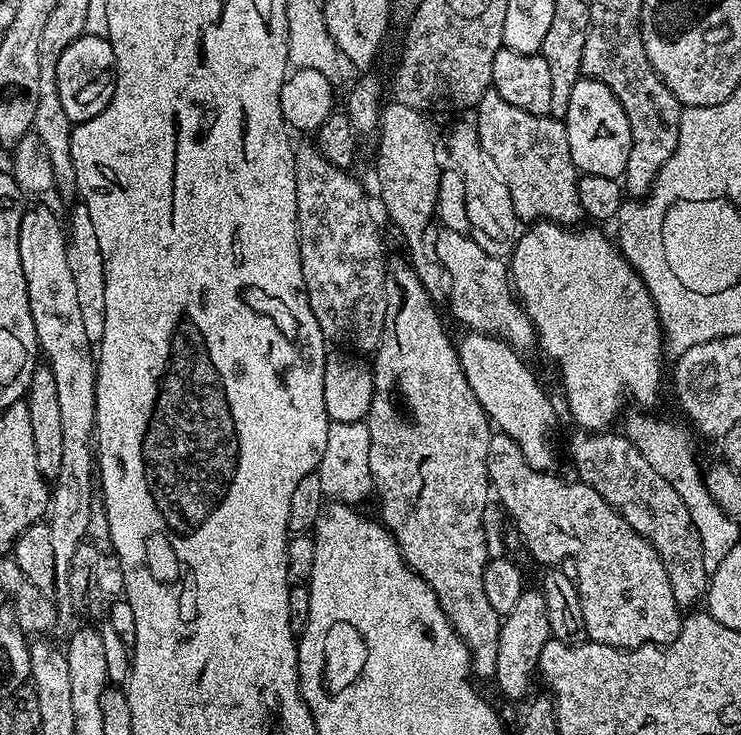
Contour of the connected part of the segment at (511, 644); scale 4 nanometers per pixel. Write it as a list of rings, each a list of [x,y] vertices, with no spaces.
[[[525,587],[522,598],[514,605],[514,610],[500,621],[498,634],[498,666],[494,682],[500,686],[500,692],[508,700],[520,700],[532,688],[540,666],[542,646],[551,637],[550,618],[546,614],[546,598],[539,587]]]

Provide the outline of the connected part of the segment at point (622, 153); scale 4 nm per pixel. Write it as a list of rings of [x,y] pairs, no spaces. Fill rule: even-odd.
[[[580,79],[570,90],[570,106],[563,122],[570,142],[570,158],[581,173],[602,174],[605,178],[623,177],[630,158],[630,122],[610,86],[600,80]]]

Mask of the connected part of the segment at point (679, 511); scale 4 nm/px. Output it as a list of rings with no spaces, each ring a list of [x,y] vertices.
[[[576,430],[572,436],[572,464],[580,475],[577,476],[579,483],[598,490],[608,505],[658,550],[658,558],[670,578],[670,590],[674,590],[674,598],[681,609],[691,609],[696,606],[691,604],[703,601],[708,594],[710,574],[706,562],[702,562],[702,542],[690,518],[690,510],[686,502],[678,498],[674,486],[642,458],[632,439],[627,435],[619,436],[616,430]]]

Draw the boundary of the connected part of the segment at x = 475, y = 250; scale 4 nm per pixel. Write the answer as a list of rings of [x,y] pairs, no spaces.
[[[449,228],[434,236],[434,251],[452,279],[450,282],[450,309],[473,333],[496,336],[517,350],[525,350],[537,343],[536,326],[524,311],[510,279],[505,261],[491,257],[475,244],[468,234]]]

